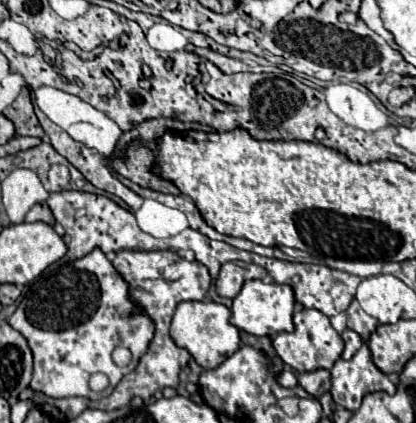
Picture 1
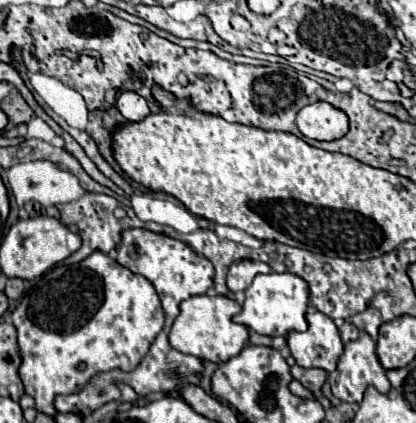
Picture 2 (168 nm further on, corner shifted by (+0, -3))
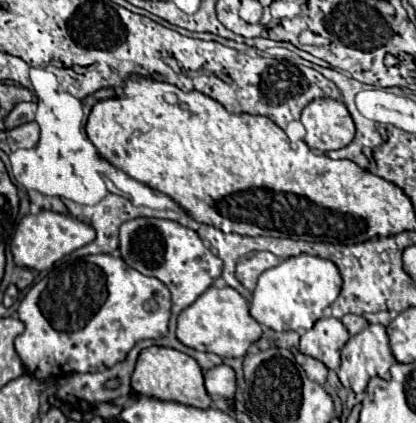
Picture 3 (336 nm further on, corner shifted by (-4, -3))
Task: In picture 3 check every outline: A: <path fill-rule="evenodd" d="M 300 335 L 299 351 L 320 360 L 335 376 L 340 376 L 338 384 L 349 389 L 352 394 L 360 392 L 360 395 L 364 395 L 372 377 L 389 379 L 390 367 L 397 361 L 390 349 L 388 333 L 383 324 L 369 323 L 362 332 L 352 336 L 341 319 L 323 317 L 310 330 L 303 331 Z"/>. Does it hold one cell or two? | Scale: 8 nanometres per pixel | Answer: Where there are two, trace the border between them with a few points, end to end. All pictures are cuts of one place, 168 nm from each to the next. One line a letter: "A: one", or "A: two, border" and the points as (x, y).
A: two, border (351, 335), (341, 347), (340, 365), (335, 373)

